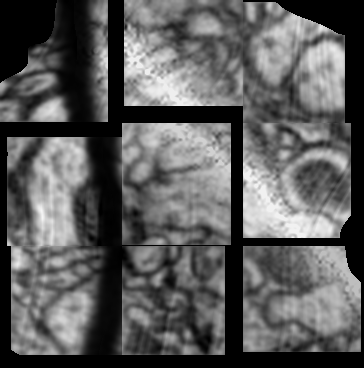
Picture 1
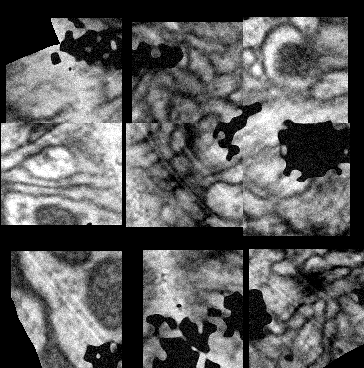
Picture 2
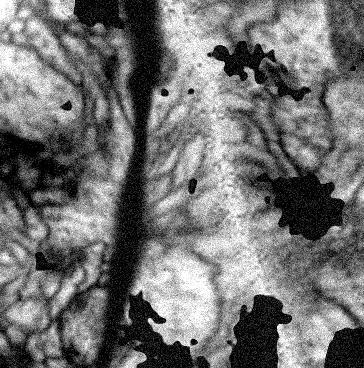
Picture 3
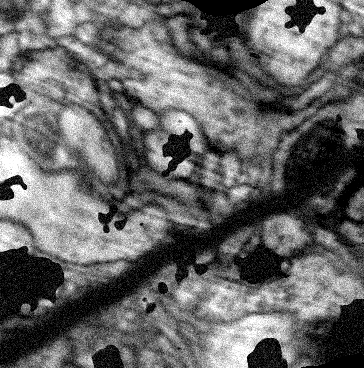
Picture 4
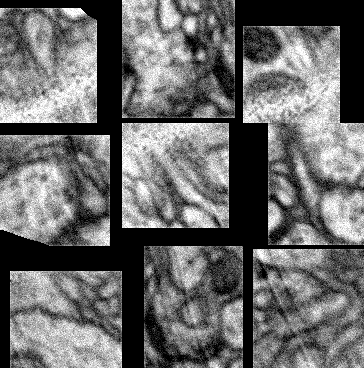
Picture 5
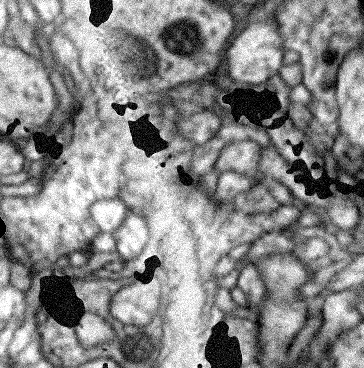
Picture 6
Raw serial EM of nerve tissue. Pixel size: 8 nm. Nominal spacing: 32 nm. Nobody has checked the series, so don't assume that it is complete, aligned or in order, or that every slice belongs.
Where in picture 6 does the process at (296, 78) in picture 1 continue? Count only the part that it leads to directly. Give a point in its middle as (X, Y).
(361, 357)

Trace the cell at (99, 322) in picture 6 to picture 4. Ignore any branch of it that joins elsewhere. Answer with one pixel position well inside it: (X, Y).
(54, 91)

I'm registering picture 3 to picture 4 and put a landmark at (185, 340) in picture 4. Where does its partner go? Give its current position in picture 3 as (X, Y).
(360, 164)

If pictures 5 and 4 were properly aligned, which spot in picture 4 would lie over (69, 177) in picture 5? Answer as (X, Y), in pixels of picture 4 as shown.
(271, 70)

